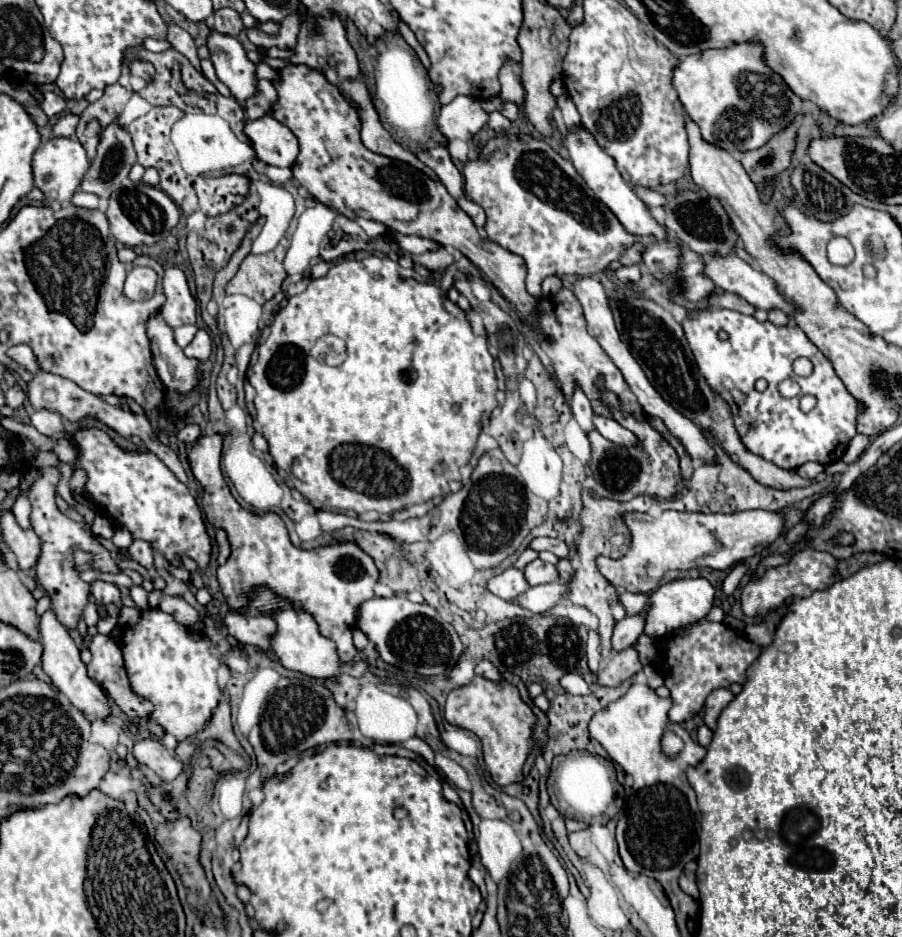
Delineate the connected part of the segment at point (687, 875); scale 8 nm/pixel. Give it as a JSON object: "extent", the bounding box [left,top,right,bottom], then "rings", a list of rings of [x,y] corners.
{"extent":[680,869,698,899],"rings":[[[686,869],[686,871],[680,875],[680,887],[682,887],[682,891],[684,891],[684,893],[688,893],[688,895],[692,895],[692,897],[696,897],[696,899],[698,899],[696,877],[694,877],[694,873],[692,873],[690,869]]]}

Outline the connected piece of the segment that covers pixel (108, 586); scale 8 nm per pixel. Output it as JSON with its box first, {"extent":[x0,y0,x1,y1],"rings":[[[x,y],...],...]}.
{"extent":[90,579,120,605],"rings":[[[100,579],[92,581],[90,591],[92,591],[98,605],[110,605],[110,603],[120,601],[120,589],[114,583],[108,583],[108,581],[100,581]]]}

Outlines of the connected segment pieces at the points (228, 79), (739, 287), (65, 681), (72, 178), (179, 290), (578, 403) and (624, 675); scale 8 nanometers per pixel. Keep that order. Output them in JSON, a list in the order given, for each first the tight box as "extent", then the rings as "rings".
[{"extent":[206,29,256,101],"rings":[[[212,29],[206,45],[210,49],[216,75],[230,89],[232,97],[236,97],[236,101],[246,101],[252,97],[256,93],[254,63],[246,57],[246,51],[238,39],[226,37]]]},{"extent":[700,255,794,315],"rings":[[[708,255],[708,257],[700,257],[704,263],[704,271],[708,271],[708,277],[712,279],[712,283],[716,283],[716,287],[730,291],[730,293],[738,293],[740,297],[744,297],[748,303],[752,303],[756,309],[782,309],[784,313],[792,315],[794,307],[784,301],[782,293],[776,289],[774,281],[768,279],[762,271],[754,269],[752,265],[744,263],[738,255]]]},{"extent":[40,611,110,721],"rings":[[[46,611],[40,617],[40,639],[44,639],[44,653],[42,653],[42,669],[46,671],[46,675],[52,679],[52,683],[56,685],[58,691],[62,691],[70,703],[80,709],[88,721],[96,721],[96,719],[106,719],[110,715],[110,703],[106,693],[102,691],[102,687],[92,681],[86,675],[86,665],[80,661],[80,649],[76,647],[74,639],[70,637],[68,629],[56,619],[56,615],[52,611]]]},{"extent":[32,137,90,203],"rings":[[[54,137],[46,143],[42,143],[32,161],[32,173],[34,173],[34,185],[44,193],[46,201],[60,201],[66,203],[76,193],[84,173],[88,171],[90,161],[86,155],[86,149],[76,137]]]},{"extent":[160,267,198,327],"rings":[[[168,267],[164,273],[164,293],[166,303],[160,309],[160,315],[170,327],[180,327],[188,323],[196,323],[198,303],[192,297],[186,275],[180,267]]]},{"extent":[570,387,594,433],"rings":[[[576,387],[572,399],[570,399],[570,407],[572,407],[572,415],[576,417],[576,421],[580,423],[580,427],[588,433],[594,429],[592,425],[592,403],[590,399],[584,395],[584,391],[580,391],[580,387]]]},{"extent":[598,647,642,687],"rings":[[[636,647],[624,649],[624,653],[616,653],[608,665],[598,673],[598,683],[604,687],[618,687],[622,681],[630,679],[642,671],[642,663],[638,661],[638,651]]]}]

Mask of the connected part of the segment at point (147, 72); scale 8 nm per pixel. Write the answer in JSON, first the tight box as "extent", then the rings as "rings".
{"extent":[130,61,156,83],"rings":[[[134,61],[134,63],[130,65],[130,71],[132,71],[132,75],[142,77],[146,83],[148,83],[148,79],[152,79],[152,75],[156,73],[154,67],[152,67],[152,63],[146,63],[146,61]]]}

